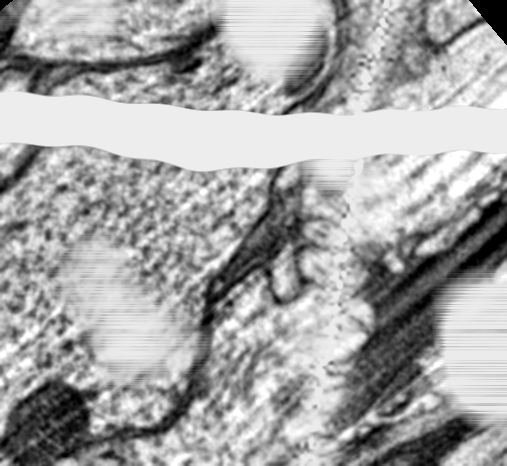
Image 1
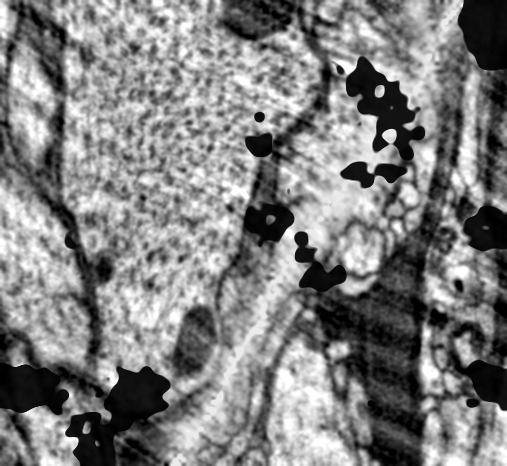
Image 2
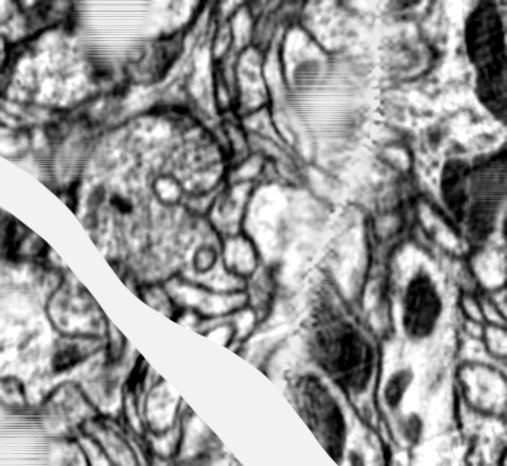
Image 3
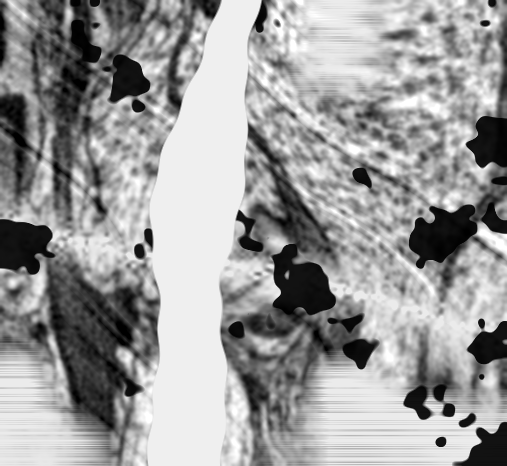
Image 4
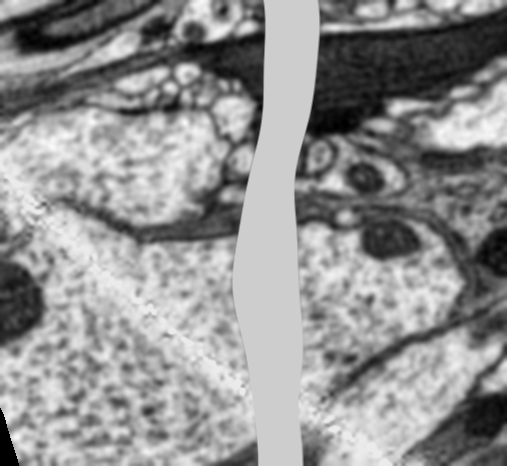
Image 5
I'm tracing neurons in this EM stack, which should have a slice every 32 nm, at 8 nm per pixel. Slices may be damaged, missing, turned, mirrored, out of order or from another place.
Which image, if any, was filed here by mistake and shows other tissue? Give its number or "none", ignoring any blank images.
3

